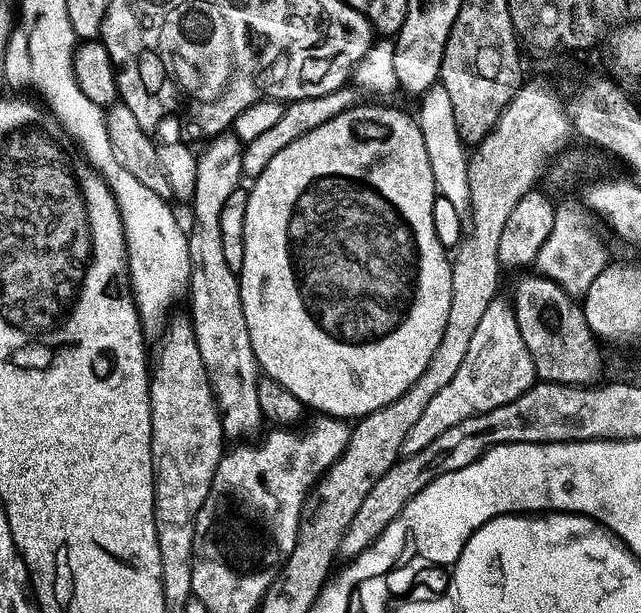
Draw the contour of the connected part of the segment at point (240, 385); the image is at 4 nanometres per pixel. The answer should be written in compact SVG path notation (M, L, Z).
M225 135L216 138L212 149L205 156L199 157L197 166L197 192L194 201L196 208L196 225L190 228L188 245L190 246L190 258L192 259L192 283L190 285L190 301L192 300L191 323L196 329L196 341L198 350L202 354L202 362L208 371L208 377L212 383L212 389L216 395L216 404L220 407L220 416L224 420L224 434L229 441L248 442L251 436L260 432L260 427L265 427L266 421L262 414L262 406L258 402L258 390L262 379L262 369L256 355L254 346L250 342L250 330L246 326L246 314L242 306L242 294L240 293L240 278L237 273L232 272L230 265L226 262L223 250L222 238L222 212L230 201L230 196L236 189L241 187L243 172L243 156L245 145L238 137Z

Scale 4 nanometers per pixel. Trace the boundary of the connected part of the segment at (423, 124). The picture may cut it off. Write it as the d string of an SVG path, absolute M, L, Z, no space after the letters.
M444 85L432 87L420 100L420 116L417 124L426 141L426 152L430 157L431 169L434 170L437 195L451 202L459 213L469 211L471 204L469 174L469 153L457 128L454 118L454 104Z

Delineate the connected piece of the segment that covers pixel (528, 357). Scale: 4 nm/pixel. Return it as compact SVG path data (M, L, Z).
M497 296L483 315L470 343L470 350L453 382L438 394L410 430L402 450L403 457L418 455L442 434L464 421L510 404L524 396L539 381L533 356L526 350L518 327L515 305L504 296Z

